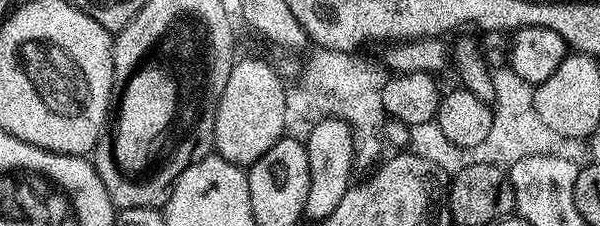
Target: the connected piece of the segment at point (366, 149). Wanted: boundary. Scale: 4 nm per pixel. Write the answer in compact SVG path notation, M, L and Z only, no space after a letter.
M314 48L303 73L303 89L288 86L285 90L284 127L285 134L296 141L306 141L313 130L313 121L317 115L313 109L319 108L323 99L329 99L335 112L342 120L348 122L354 131L354 140L359 144L358 158L365 159L372 155L375 141L387 114L383 107L383 87L390 79L390 72L377 61L354 52L341 52Z

